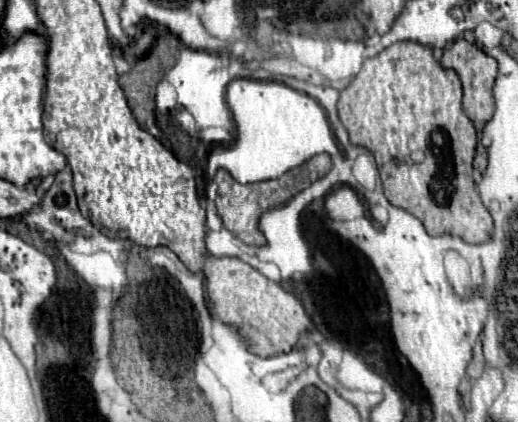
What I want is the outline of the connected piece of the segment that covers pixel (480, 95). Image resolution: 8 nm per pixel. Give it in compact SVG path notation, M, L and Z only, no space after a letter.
M456 39L454 43L450 43L442 57L440 57L442 67L454 69L460 79L462 79L462 91L464 91L464 99L462 99L462 107L468 113L470 121L474 123L474 127L478 131L482 131L482 127L486 125L486 121L490 121L490 117L494 115L494 95L492 95L492 87L494 87L494 79L496 79L496 71L498 71L498 63L494 57L486 55L476 43L468 43L466 39Z

